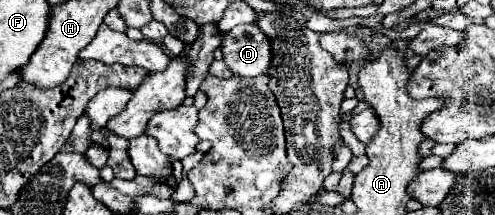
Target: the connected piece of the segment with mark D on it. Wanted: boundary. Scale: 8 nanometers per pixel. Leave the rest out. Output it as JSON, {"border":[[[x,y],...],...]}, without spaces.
{"border":[[[256,23],[238,25],[232,31],[228,31],[222,39],[222,55],[224,55],[224,63],[228,65],[228,69],[238,77],[256,77],[256,75],[268,73],[270,59],[272,59],[268,37],[256,27]]]}

